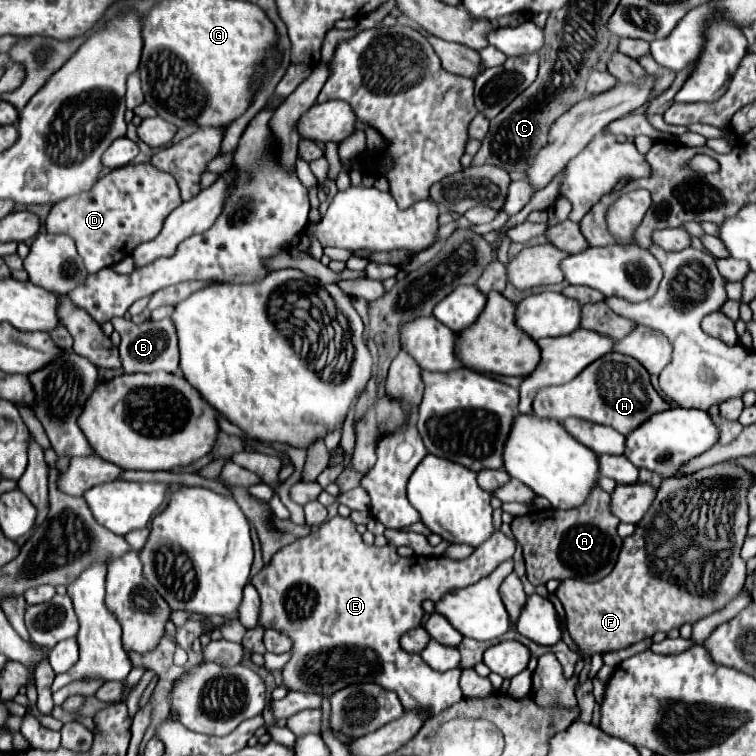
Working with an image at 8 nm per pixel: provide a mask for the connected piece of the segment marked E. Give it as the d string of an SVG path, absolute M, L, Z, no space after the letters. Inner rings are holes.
M336 516L324 522L318 530L312 530L308 536L278 550L272 556L270 564L252 578L252 584L262 598L258 626L274 628L292 640L292 656L282 668L282 684L294 692L314 692L330 696L350 684L372 682L396 692L406 710L422 706L430 708L430 716L436 716L450 704L456 704L464 698L458 686L460 668L448 672L432 670L420 654L408 654L406 650L402 650L400 636L422 624L424 612L420 604L424 598L436 602L452 588L464 588L486 578L502 560L512 558L514 548L516 542L496 530L494 536L490 536L464 560L452 560L448 556L402 558L390 544L384 548L366 546L350 518Z

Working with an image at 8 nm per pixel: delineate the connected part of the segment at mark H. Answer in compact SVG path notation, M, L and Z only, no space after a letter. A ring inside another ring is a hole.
M616 352L598 358L598 362L590 364L590 368L584 368L568 384L544 388L534 398L534 414L540 418L554 418L562 422L570 416L576 416L596 424L612 426L624 436L632 432L632 428L638 428L652 414L668 410L670 406L672 404L668 404L650 384L646 368L642 368L638 360Z

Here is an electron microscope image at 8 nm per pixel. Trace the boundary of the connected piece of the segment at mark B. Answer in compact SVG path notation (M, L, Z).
M114 318L110 320L114 330L120 332L122 342L120 342L120 360L122 360L122 368L126 374L134 374L134 372L170 372L170 374L178 374L180 366L178 366L178 336L176 336L176 328L172 318L164 318L160 322L146 322L146 324L134 324L132 320L124 320L124 318Z

